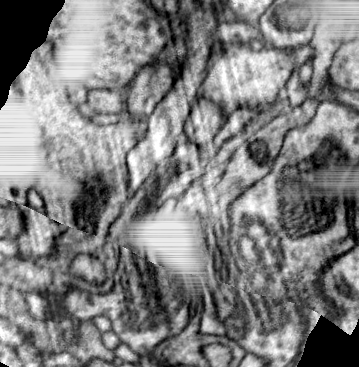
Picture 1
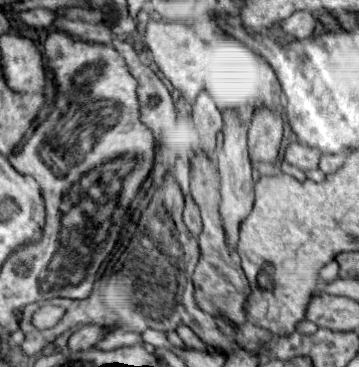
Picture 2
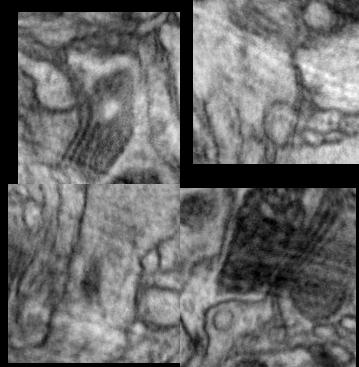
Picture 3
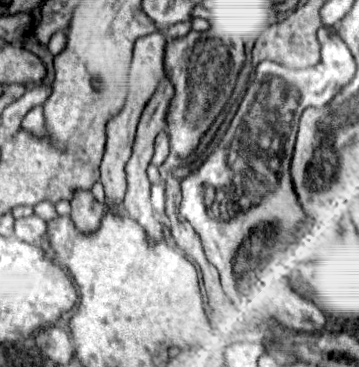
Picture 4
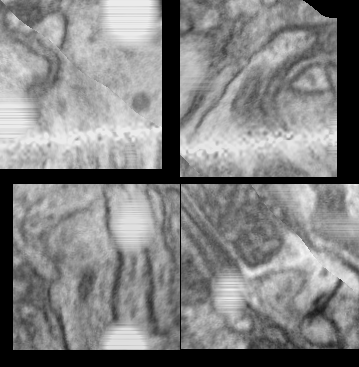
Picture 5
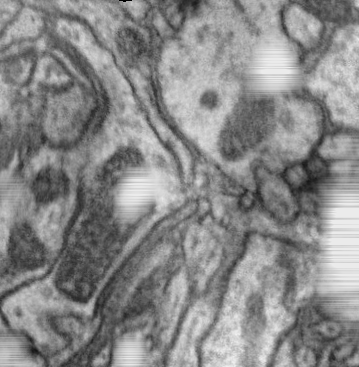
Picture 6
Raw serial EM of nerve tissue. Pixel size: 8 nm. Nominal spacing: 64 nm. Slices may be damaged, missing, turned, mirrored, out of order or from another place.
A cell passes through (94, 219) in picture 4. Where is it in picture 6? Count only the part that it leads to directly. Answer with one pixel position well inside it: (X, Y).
(280, 199)

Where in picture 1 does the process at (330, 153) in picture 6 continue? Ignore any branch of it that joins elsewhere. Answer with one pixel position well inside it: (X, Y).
(107, 102)

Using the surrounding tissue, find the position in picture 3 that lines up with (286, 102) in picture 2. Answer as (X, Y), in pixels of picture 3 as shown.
(301, 79)

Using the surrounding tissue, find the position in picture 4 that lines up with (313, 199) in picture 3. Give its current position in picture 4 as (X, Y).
(216, 175)

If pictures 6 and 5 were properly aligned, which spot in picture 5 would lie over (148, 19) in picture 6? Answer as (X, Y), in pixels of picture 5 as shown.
(217, 21)

